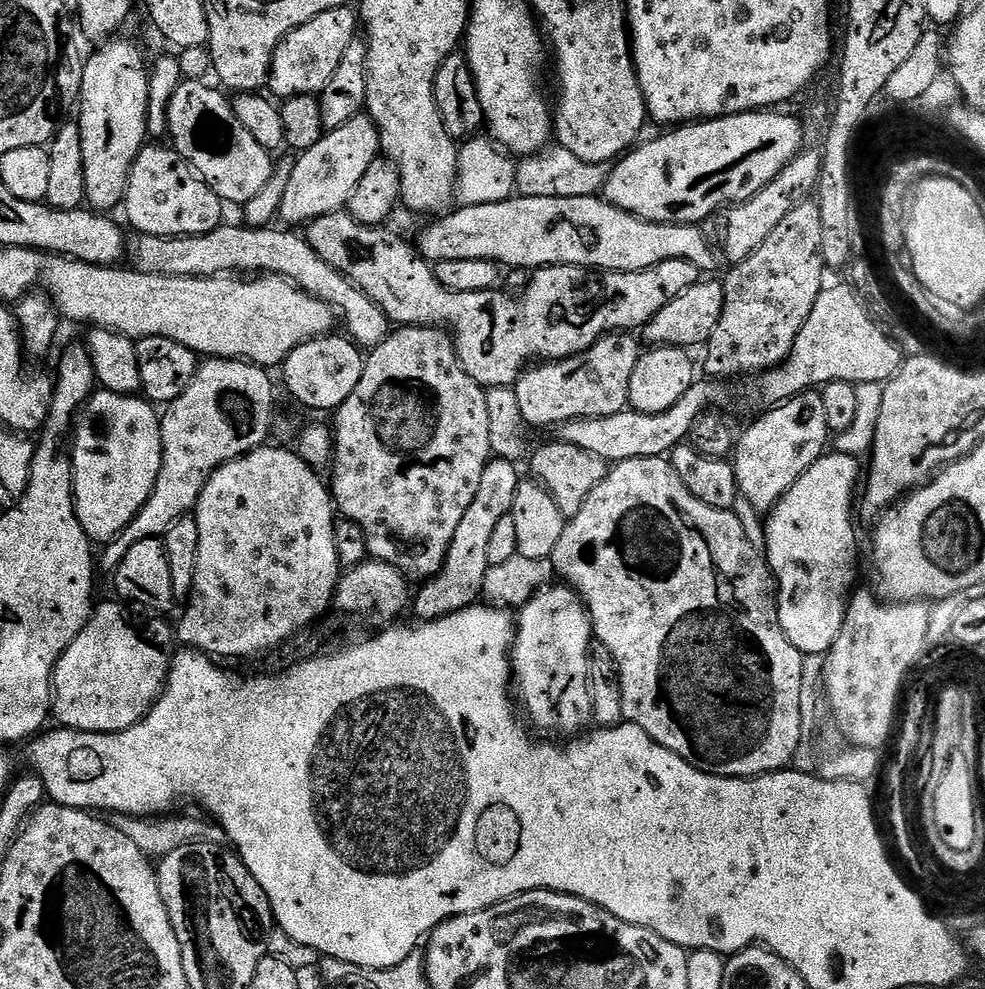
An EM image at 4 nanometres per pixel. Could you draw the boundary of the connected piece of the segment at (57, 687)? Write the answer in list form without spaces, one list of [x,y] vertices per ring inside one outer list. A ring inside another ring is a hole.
[[[123,603],[120,604],[104,604],[95,609],[93,611],[92,617],[89,618],[87,626],[82,630],[82,634],[78,634],[78,638],[74,638],[74,642],[70,642],[70,646],[64,651],[62,654],[62,658],[60,661],[56,664],[56,669],[52,672],[52,712],[54,713],[55,719],[56,716],[58,719],[60,719],[59,723],[63,725],[63,727],[66,728],[72,728],[76,732],[121,732],[122,730],[126,730],[130,726],[134,726],[135,724],[139,724],[141,718],[143,718],[146,713],[153,708],[153,706],[156,705],[156,699],[160,697],[160,693],[164,690],[164,685],[168,683],[168,676],[169,673],[172,671],[172,661],[174,659],[174,647],[172,648],[172,644],[174,645],[174,636],[173,633],[170,631],[170,624],[168,628],[168,624],[166,621],[167,619],[164,618],[152,618],[156,620],[152,620],[148,624],[148,628],[140,628],[136,629],[134,625],[131,624],[130,621],[128,621],[128,616],[126,613],[124,613],[125,605]]]

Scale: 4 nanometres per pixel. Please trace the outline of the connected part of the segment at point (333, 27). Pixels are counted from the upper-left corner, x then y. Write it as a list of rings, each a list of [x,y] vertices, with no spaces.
[[[351,7],[326,10],[322,14],[310,18],[310,22],[298,26],[290,34],[286,34],[286,38],[282,38],[282,42],[274,50],[272,69],[267,82],[267,87],[272,88],[271,95],[287,98],[289,96],[316,96],[319,94],[326,86],[326,82],[330,82],[330,78],[334,78],[334,70],[338,70],[338,62],[342,62],[342,50],[346,50],[346,46],[350,46],[350,42],[357,39],[357,36],[358,16]]]

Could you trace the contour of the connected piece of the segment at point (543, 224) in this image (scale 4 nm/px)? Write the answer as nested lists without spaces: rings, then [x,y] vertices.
[[[513,194],[502,202],[457,207],[433,224],[436,224],[433,228],[422,229],[418,239],[418,251],[429,262],[470,258],[495,260],[508,270],[569,264],[602,272],[641,272],[662,262],[685,260],[698,266],[702,274],[712,274],[722,264],[716,249],[704,237],[703,227],[645,222],[599,195],[526,197]]]

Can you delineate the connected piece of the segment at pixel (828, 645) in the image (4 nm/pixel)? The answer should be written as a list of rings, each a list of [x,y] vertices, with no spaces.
[[[829,451],[827,454],[820,456],[818,458],[818,462],[814,462],[814,466],[810,466],[810,470],[806,470],[806,474],[802,474],[802,478],[798,478],[798,482],[794,482],[794,486],[790,486],[790,490],[786,493],[786,495],[781,498],[776,505],[772,507],[772,511],[767,513],[766,520],[768,520],[768,525],[764,528],[764,544],[762,543],[763,551],[766,553],[766,559],[768,562],[768,567],[772,569],[772,575],[776,577],[776,605],[778,606],[778,618],[780,619],[780,625],[782,626],[782,630],[786,634],[786,638],[790,638],[790,646],[794,646],[797,650],[799,650],[802,655],[806,658],[820,658],[823,657],[830,649],[834,646],[834,642],[838,638],[838,634],[842,634],[842,630],[844,629],[844,619],[846,618],[846,614],[848,613],[848,601],[850,597],[853,595],[854,587],[852,588],[852,579],[856,576],[856,528],[852,525],[852,498],[857,497],[858,494],[858,482],[856,486],[856,479],[861,479],[862,476],[862,464],[857,457],[849,454],[847,451],[844,452],[832,452]]]

